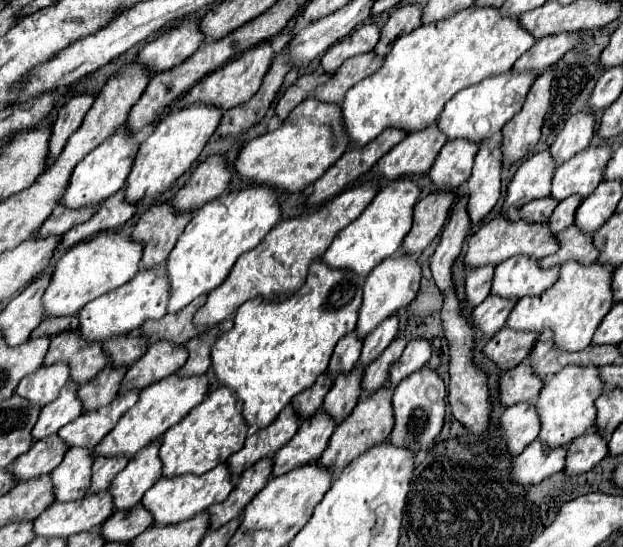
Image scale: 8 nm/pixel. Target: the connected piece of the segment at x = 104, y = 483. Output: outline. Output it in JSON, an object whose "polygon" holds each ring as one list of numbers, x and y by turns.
{"polygon":[[122,455,122,457,96,457,94,461,94,467,92,467,92,487,90,487,90,493,94,491,102,491,102,489,108,489,110,487,110,481,118,475,118,471,122,471,126,467,128,459]]}

